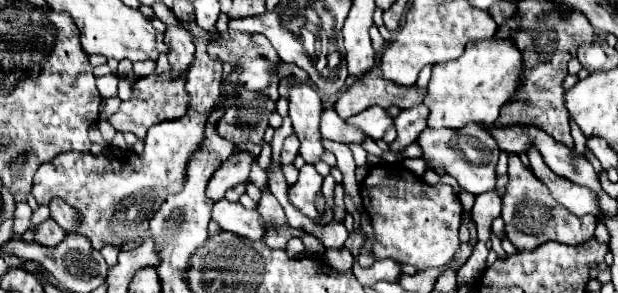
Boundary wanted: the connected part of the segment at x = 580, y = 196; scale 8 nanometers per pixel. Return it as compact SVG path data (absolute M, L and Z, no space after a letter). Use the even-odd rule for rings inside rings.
M533 146L527 148L527 158L531 164L531 170L535 172L535 176L539 176L549 188L551 194L555 196L555 200L559 204L563 204L569 212L573 212L575 216L583 216L583 214L593 214L599 218L599 208L595 208L595 196L583 188L583 186L575 186L571 180L557 176L543 160L541 152Z

